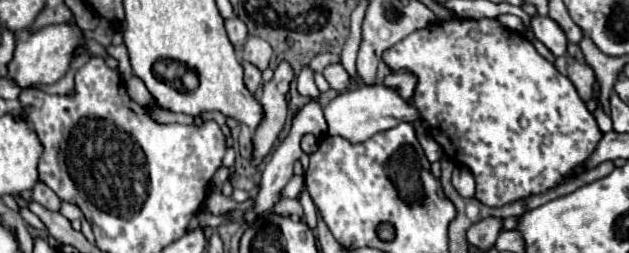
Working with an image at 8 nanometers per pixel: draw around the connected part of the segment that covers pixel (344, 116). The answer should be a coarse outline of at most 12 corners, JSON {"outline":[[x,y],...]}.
{"outline":[[374,84],[340,92],[326,106],[328,136],[352,144],[418,110]]}

